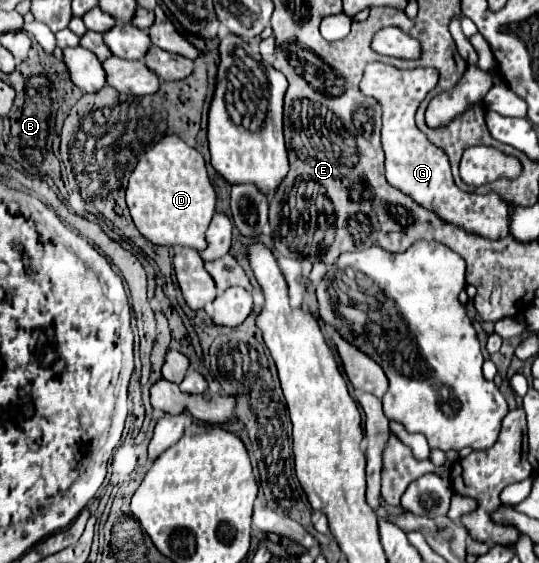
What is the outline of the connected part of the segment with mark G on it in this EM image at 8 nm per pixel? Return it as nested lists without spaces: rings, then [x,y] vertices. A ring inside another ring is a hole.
[[[372,62],[366,66],[364,78],[360,82],[360,92],[364,96],[374,96],[382,106],[382,146],[386,152],[386,180],[414,198],[420,206],[436,212],[450,224],[466,228],[470,232],[482,234],[484,238],[498,240],[508,234],[508,208],[506,202],[496,194],[468,194],[462,192],[452,178],[448,156],[436,148],[414,124],[414,114],[418,104],[436,86],[438,70],[434,68],[414,68],[398,70],[388,64]]]

